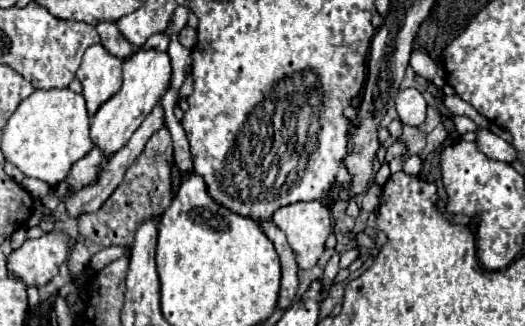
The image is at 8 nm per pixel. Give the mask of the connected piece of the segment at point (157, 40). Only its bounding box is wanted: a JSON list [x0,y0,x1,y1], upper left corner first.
[140,34,168,52]

